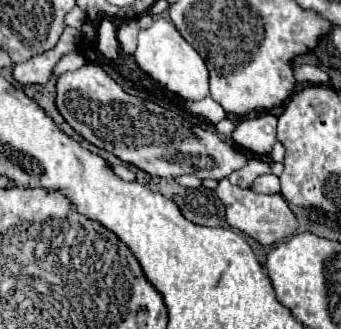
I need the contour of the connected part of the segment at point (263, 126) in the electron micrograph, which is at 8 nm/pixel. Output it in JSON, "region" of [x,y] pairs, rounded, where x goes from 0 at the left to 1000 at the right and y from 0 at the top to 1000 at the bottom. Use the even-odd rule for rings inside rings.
{"region":[[[762,347],[751,359],[716,359],[674,407],[674,426],[716,456],[733,456],[745,468],[792,468],[809,438],[809,353],[798,347]]]}

